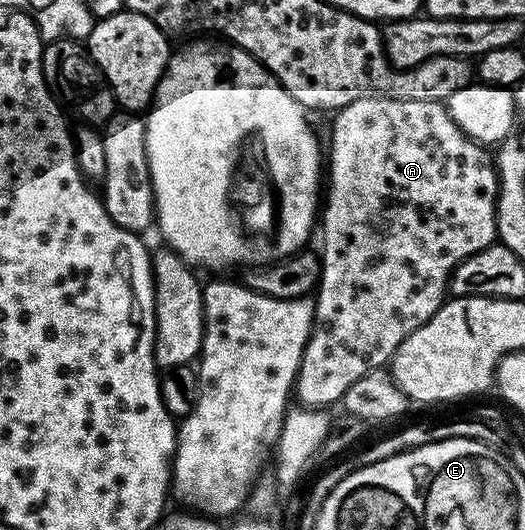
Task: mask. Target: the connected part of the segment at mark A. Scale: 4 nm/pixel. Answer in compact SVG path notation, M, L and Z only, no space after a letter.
M364 96L347 106L336 109L333 120L333 134L330 136L327 152L327 184L329 180L329 201L324 201L319 224L325 227L325 245L319 248L321 257L321 283L313 300L313 331L305 343L301 365L297 371L295 400L309 410L325 410L328 404L342 399L351 382L359 382L363 374L376 368L385 368L392 361L397 347L409 334L440 310L447 299L449 277L461 263L479 250L491 246L497 240L497 190L499 181L494 161L482 145L470 140L459 130L451 118L448 107L442 101L415 102L390 96Z

